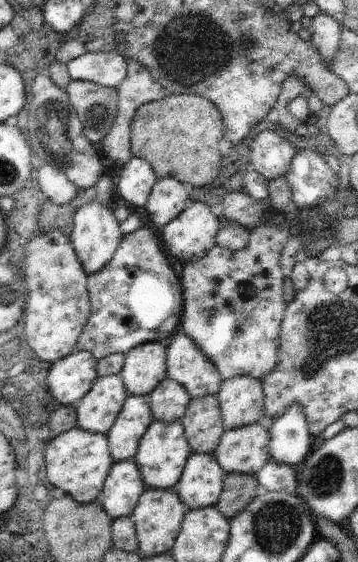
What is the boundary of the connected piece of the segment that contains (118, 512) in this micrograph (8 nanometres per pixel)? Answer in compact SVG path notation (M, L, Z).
M134 460L118 461L111 466L97 500L112 520L129 517L146 488Z

